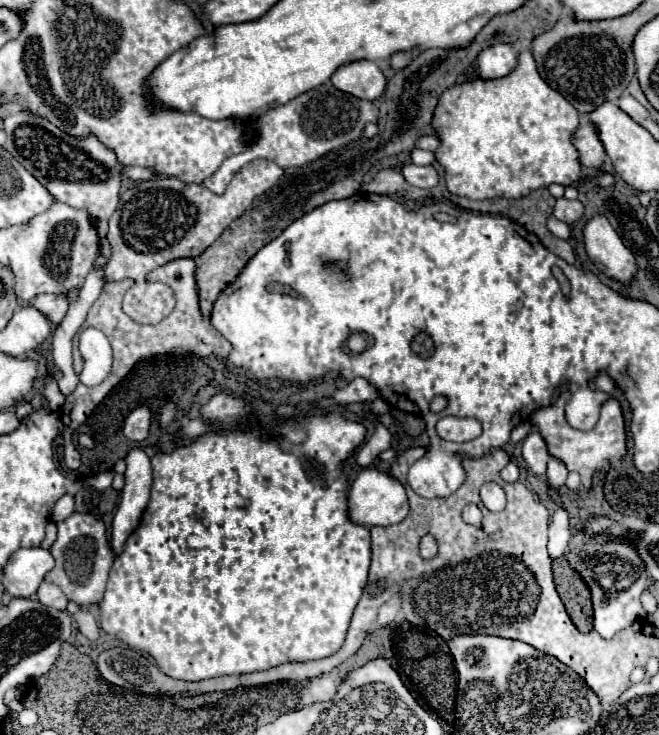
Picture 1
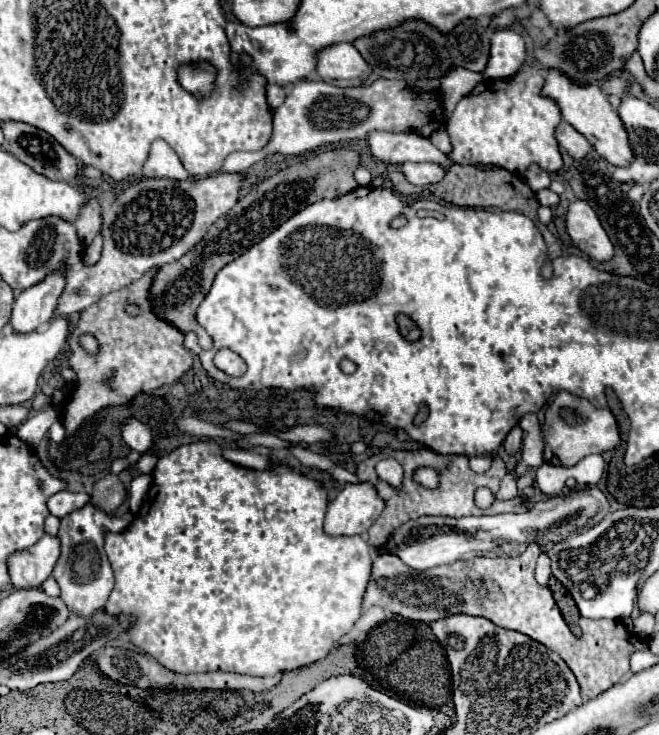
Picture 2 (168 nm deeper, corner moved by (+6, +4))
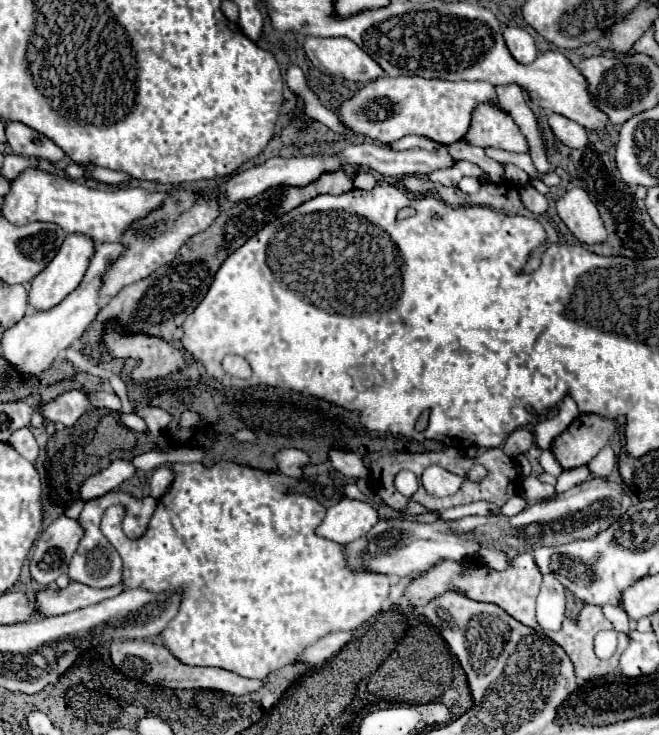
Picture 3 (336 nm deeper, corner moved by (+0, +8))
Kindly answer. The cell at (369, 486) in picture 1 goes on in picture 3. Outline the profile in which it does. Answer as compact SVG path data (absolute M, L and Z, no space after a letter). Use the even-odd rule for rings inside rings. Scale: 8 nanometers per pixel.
M342 498L326 510L322 524L316 528L316 536L348 544L364 536L378 522L378 512L360 500Z

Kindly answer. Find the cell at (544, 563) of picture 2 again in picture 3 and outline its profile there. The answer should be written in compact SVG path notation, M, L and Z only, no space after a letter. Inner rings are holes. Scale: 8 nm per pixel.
M546 574L542 582L542 590L538 594L536 616L538 624L544 630L558 630L564 620L564 586L552 576Z

